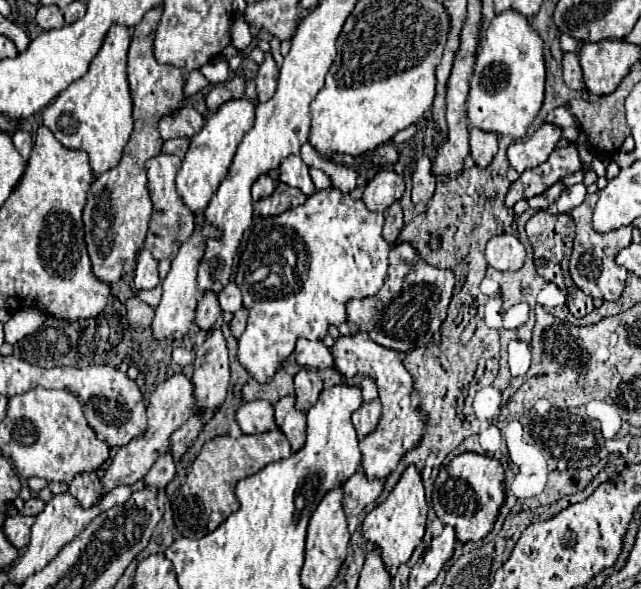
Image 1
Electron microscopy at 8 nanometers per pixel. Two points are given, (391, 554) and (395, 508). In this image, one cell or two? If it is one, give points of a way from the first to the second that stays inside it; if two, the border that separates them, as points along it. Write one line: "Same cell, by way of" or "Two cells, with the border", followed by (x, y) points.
Same cell, by way of (392, 531)

